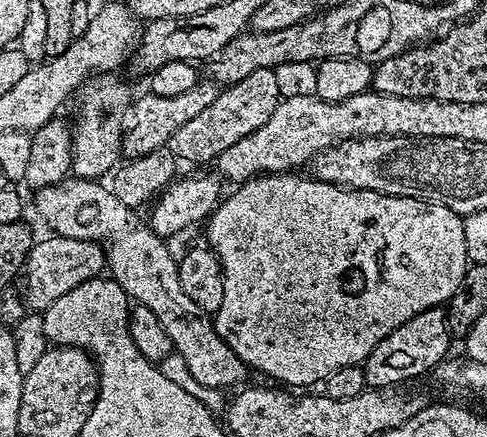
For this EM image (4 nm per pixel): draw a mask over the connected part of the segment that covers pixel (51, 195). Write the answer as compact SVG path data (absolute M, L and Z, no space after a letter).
M70 176L65 182L37 191L33 195L34 206L57 237L105 243L109 277L124 288L131 303L149 308L156 315L164 332L168 332L168 340L172 340L174 353L184 358L196 383L220 391L225 391L226 386L241 387L247 381L248 368L216 332L213 317L185 294L178 275L178 258L170 255L163 238L143 219L141 222L115 191L113 194L102 184L98 180Z

